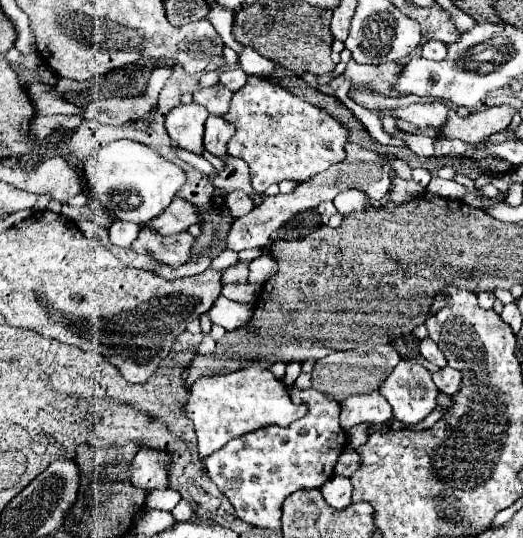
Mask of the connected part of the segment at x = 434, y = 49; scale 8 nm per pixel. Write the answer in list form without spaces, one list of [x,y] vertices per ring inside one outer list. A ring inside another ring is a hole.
[[[429,41],[421,47],[421,55],[425,59],[435,59],[435,61],[443,61],[447,57],[447,45],[441,41]]]

